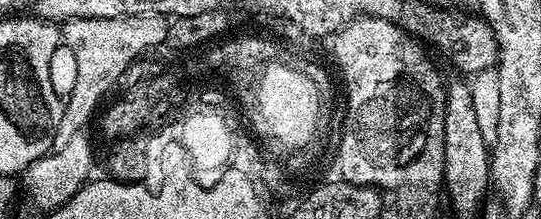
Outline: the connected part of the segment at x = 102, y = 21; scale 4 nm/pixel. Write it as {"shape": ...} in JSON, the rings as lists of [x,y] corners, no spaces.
{"shape":[[[118,16],[117,18],[77,18],[66,21],[61,28],[61,40],[75,59],[75,81],[71,93],[65,96],[61,122],[55,131],[55,148],[66,146],[69,138],[80,135],[91,120],[98,104],[104,103],[104,89],[112,77],[119,74],[131,56],[163,36],[163,24],[150,16]]]}

